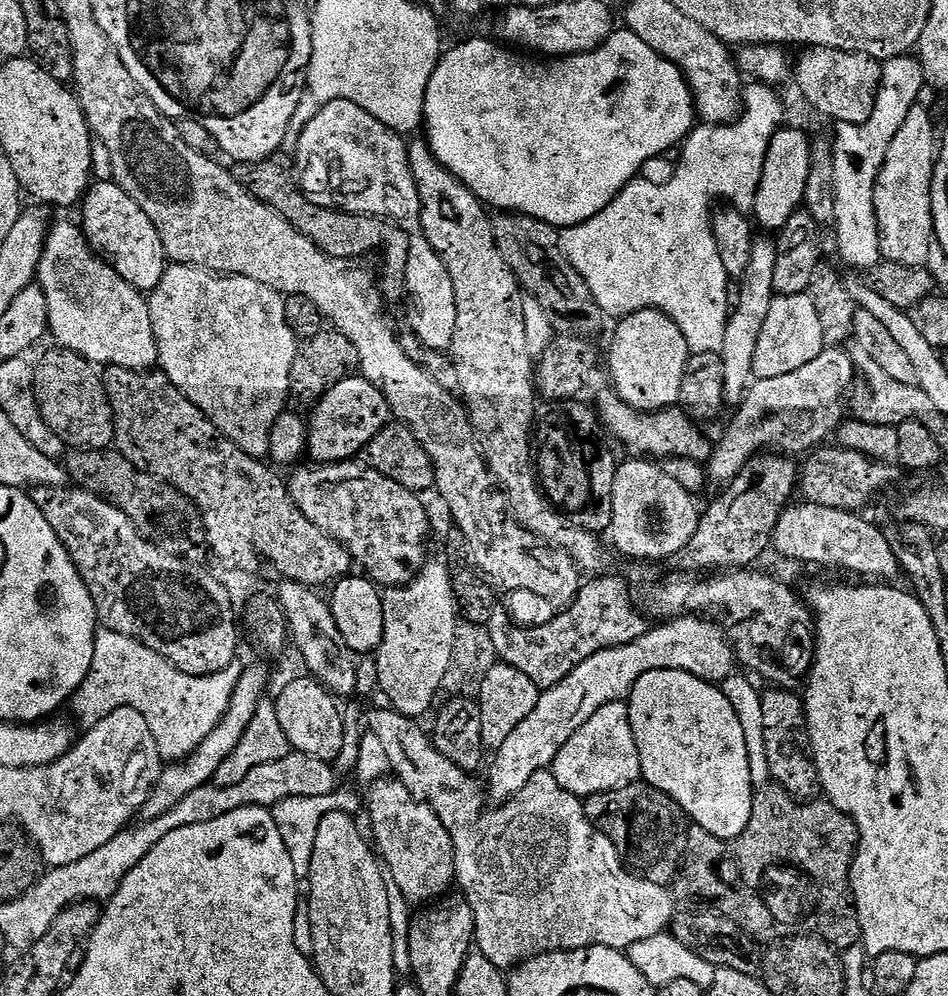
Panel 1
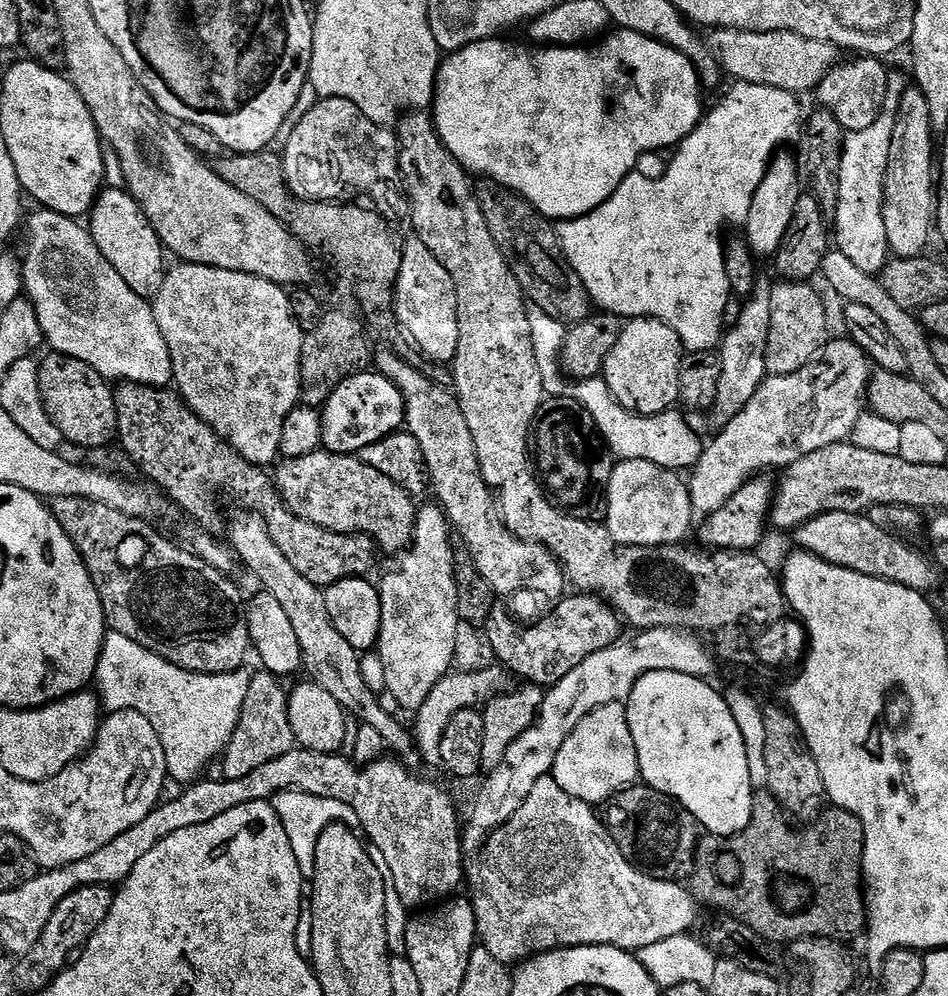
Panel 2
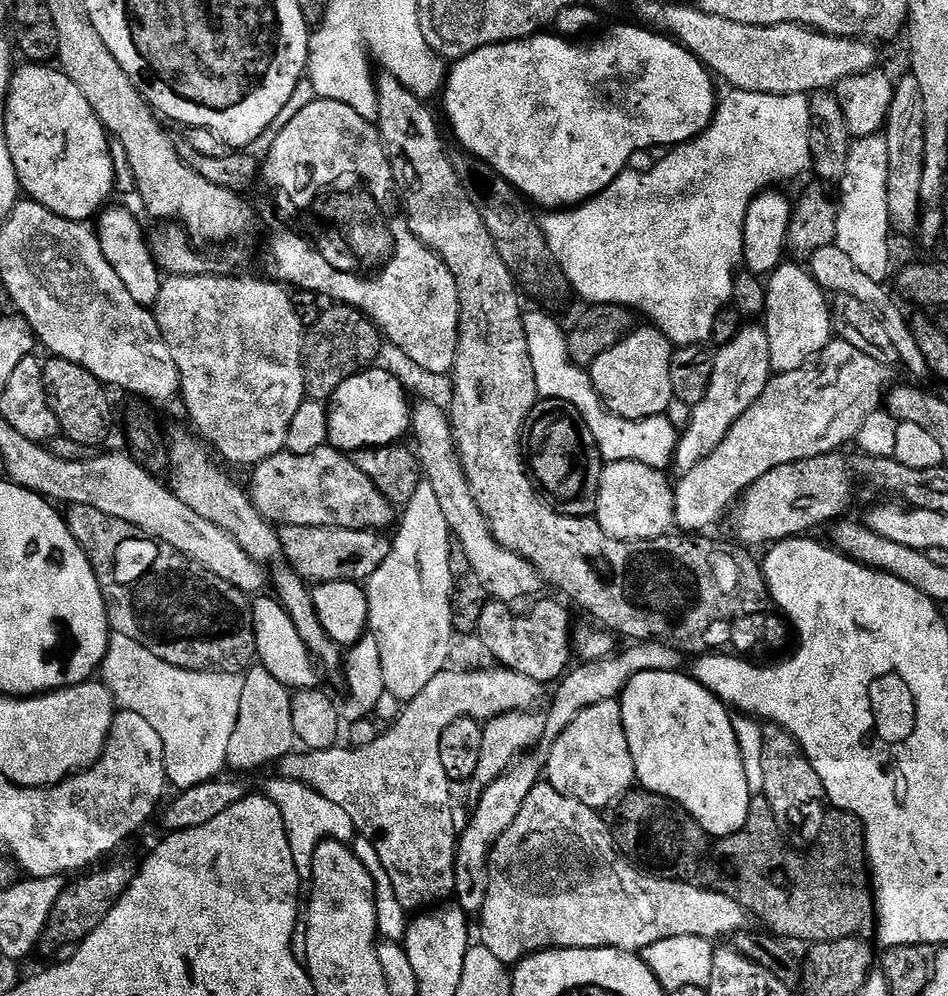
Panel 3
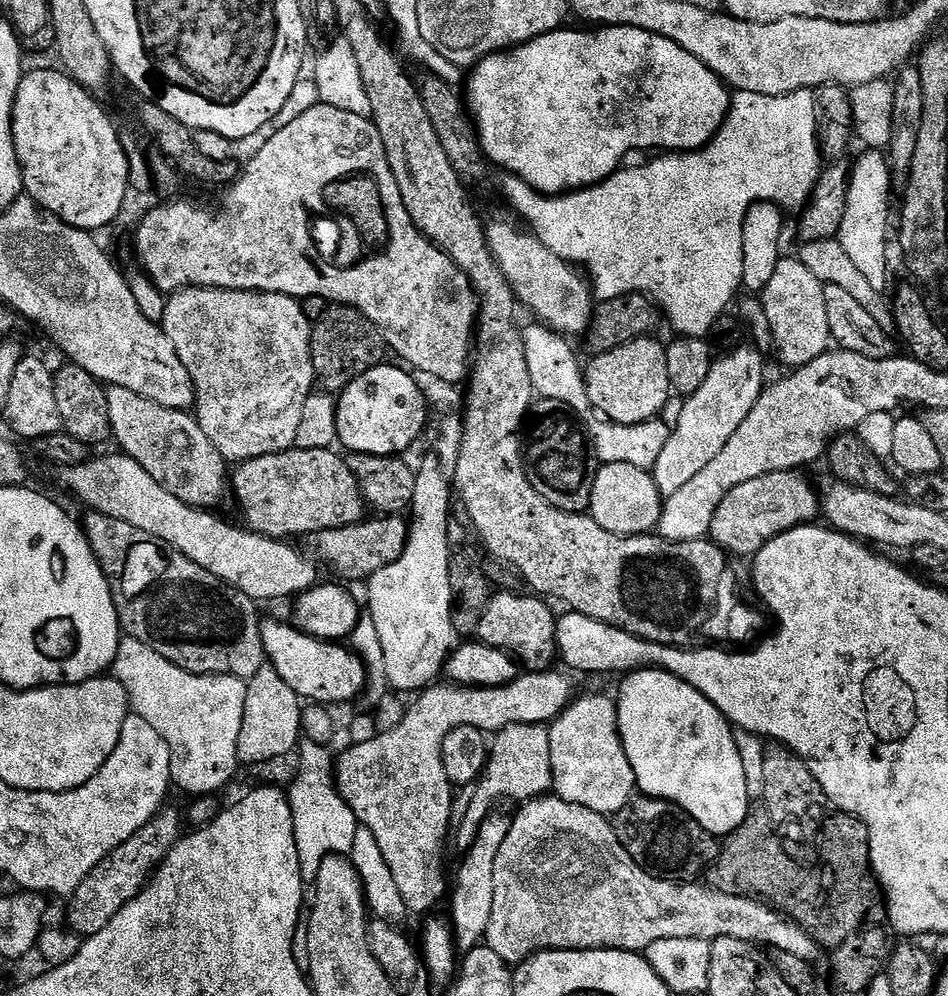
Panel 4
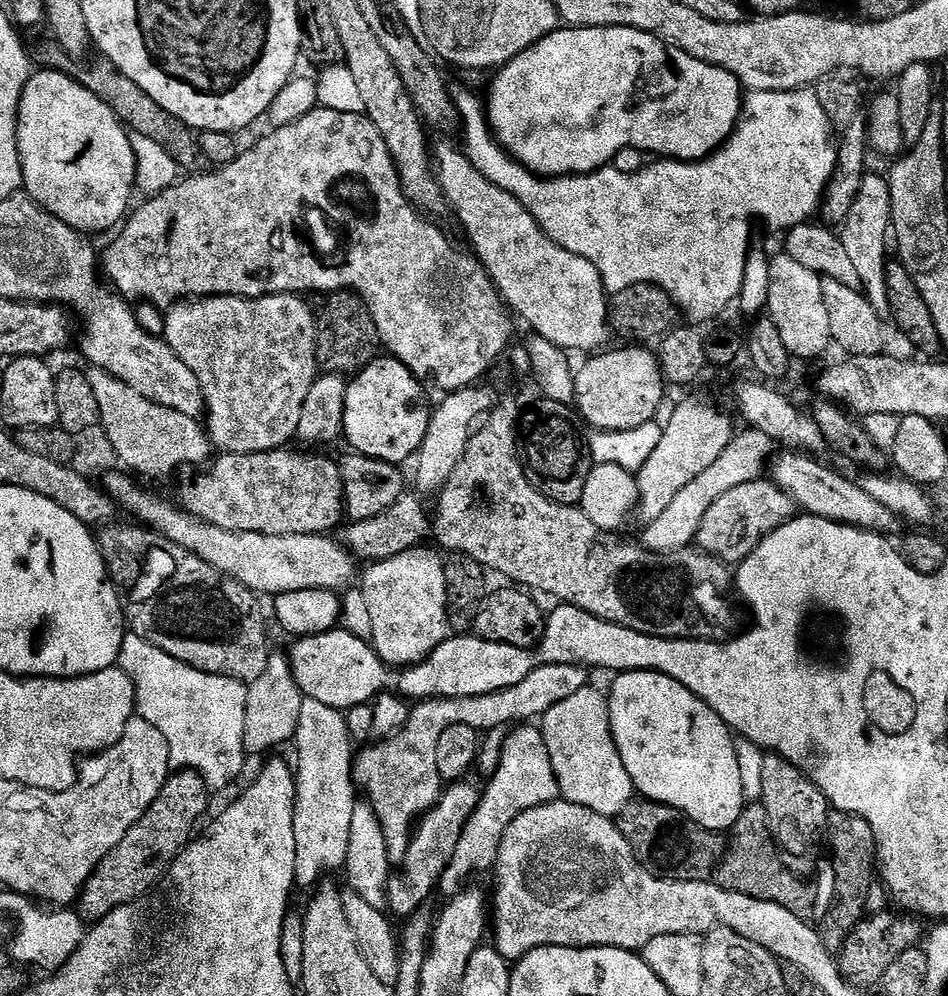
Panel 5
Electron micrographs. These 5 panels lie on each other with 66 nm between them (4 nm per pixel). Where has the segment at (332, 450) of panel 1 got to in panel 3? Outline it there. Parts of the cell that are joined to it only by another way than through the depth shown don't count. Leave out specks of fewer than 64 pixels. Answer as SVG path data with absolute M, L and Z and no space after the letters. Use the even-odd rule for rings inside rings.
M373 366L367 372L359 372L354 378L346 378L331 398L328 409L328 444L351 454L360 448L385 448L388 444L403 441L412 426L413 405L408 405L404 384L392 372L381 366Z

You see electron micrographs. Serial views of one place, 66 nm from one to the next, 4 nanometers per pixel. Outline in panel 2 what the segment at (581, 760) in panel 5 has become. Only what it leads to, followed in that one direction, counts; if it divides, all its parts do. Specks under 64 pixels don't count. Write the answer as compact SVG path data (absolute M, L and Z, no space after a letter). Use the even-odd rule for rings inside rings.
M610 702L610 706L602 706L594 710L594 714L582 718L574 734L570 734L566 742L562 742L562 750L558 750L558 758L550 774L558 782L558 786L566 790L566 794L593 806L603 805L617 792L633 787L640 780L640 767L638 766L638 754L634 750L634 737L630 734L627 707L621 702Z

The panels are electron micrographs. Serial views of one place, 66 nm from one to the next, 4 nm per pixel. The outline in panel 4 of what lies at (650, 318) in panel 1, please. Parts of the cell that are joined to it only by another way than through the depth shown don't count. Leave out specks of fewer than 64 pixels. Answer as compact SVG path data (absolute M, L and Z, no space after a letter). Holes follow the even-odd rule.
M645 338L593 355L592 361L583 369L584 389L593 409L615 424L641 424L657 419L670 397L665 351L665 345L660 345L656 338Z

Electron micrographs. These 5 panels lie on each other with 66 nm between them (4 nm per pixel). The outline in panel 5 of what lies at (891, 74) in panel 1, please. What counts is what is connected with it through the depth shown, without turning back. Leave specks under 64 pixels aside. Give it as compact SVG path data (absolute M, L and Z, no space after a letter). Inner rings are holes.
M865 175L859 190L856 191L854 202L850 206L847 216L842 221L842 239L851 259L851 263L858 270L861 278L860 287L864 297L874 306L874 310L880 317L888 316L890 302L886 298L886 259L884 251L890 248L890 225L892 223L892 211L890 210L890 190L888 181L883 175Z

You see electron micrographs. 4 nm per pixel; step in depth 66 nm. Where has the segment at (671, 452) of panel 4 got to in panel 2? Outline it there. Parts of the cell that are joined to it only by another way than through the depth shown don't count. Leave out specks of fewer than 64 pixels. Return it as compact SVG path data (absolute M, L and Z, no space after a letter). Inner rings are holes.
M757 279L756 289L743 301L742 314L731 321L722 337L718 349L718 394L710 409L710 415L717 420L717 425L723 426L731 422L744 409L746 402L754 398L758 386L766 379L766 342L770 336L770 294L773 287L773 281Z

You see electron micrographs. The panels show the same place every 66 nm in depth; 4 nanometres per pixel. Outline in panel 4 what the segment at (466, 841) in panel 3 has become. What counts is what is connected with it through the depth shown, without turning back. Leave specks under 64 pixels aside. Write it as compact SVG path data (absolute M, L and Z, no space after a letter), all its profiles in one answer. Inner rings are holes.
M489 815L479 825L480 833L464 860L464 865L454 872L454 883L450 888L452 900L452 918L450 927L454 933L455 943L462 946L476 946L484 940L484 932L490 922L490 914L494 906L494 862L498 858L498 850L502 842L506 842L506 834L510 823L509 817Z

